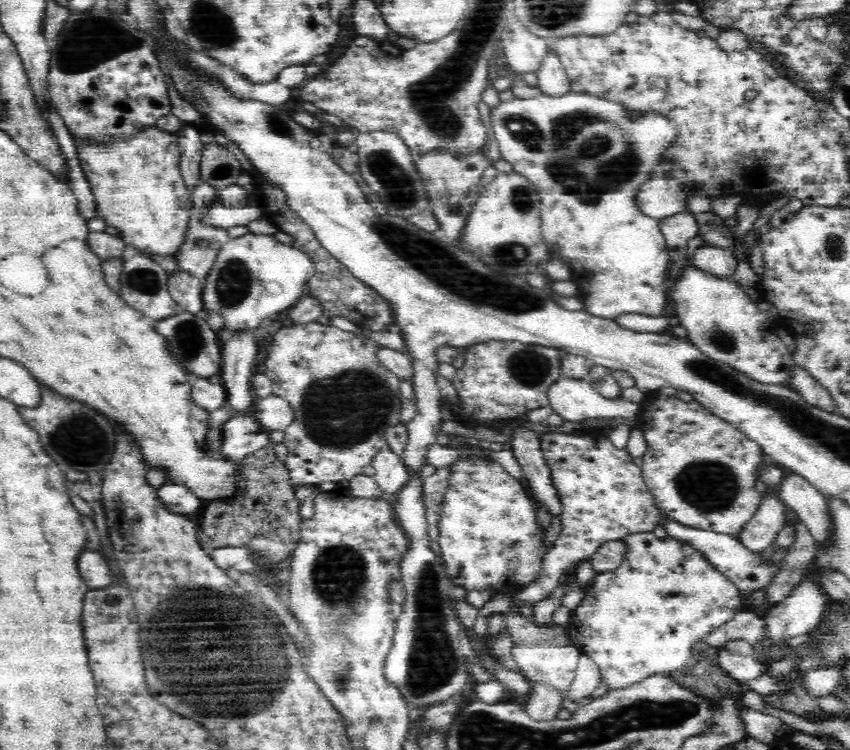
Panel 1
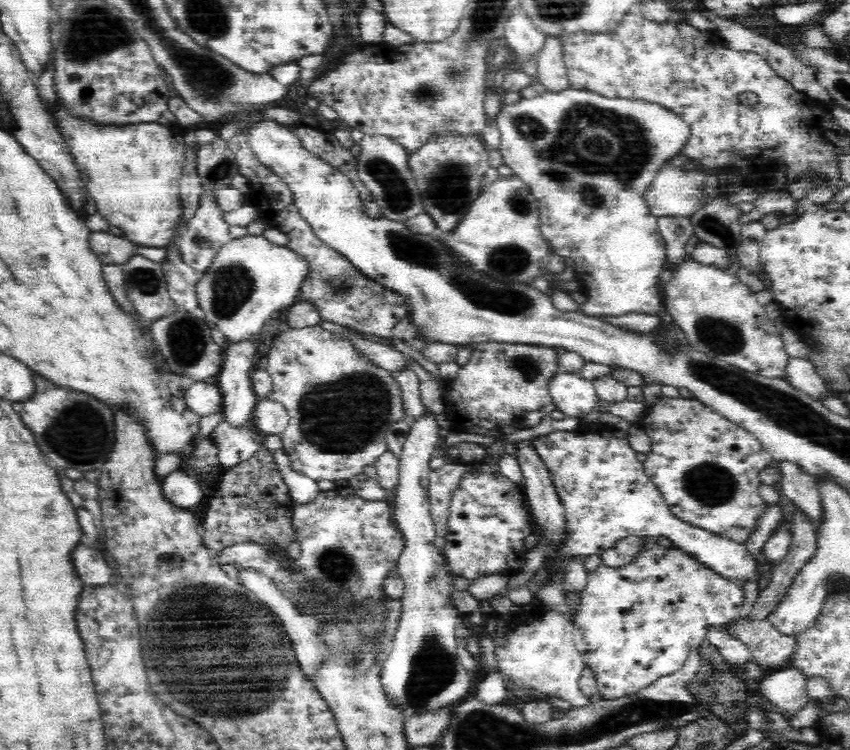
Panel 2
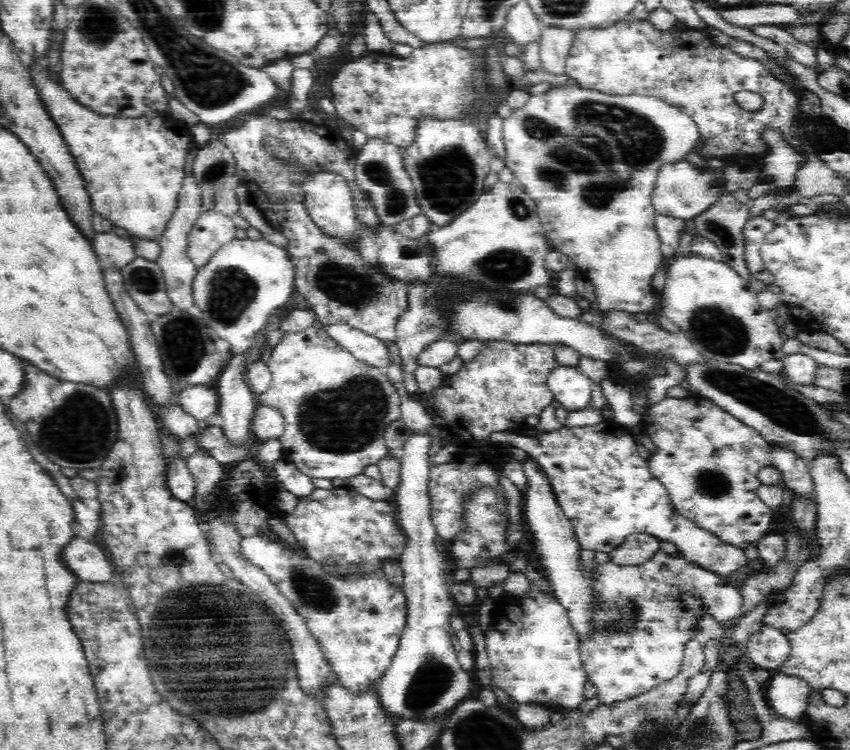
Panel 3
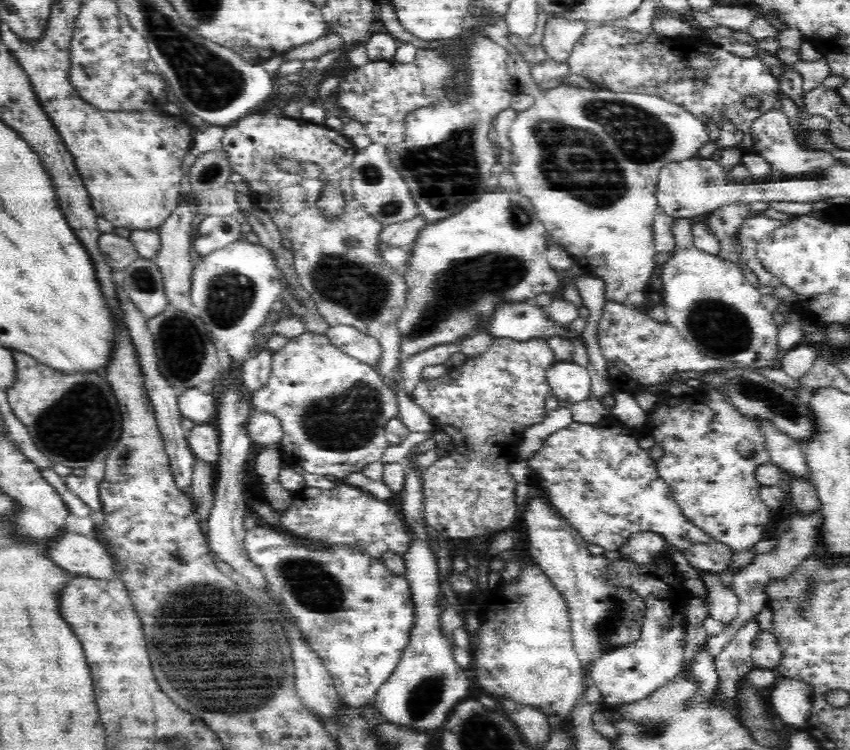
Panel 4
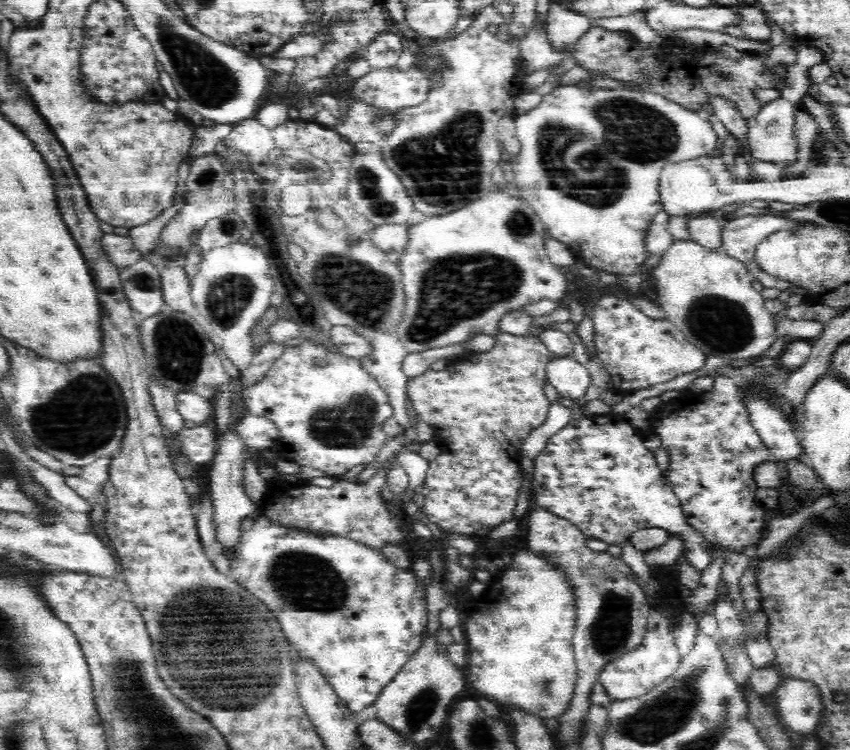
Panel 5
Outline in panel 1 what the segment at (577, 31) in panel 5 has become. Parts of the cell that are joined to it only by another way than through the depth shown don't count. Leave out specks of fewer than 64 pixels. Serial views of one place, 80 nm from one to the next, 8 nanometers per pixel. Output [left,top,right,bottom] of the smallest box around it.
[537,51,571,96]

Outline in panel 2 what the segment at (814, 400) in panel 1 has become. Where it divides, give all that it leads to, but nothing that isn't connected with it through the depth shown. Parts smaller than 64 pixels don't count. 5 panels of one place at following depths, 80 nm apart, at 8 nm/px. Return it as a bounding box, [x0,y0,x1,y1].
[784,357,830,400]

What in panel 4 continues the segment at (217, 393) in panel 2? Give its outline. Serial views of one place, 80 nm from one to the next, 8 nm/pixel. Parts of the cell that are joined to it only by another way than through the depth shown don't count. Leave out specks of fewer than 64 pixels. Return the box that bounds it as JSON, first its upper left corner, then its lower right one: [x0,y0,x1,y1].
[177,387,218,424]

